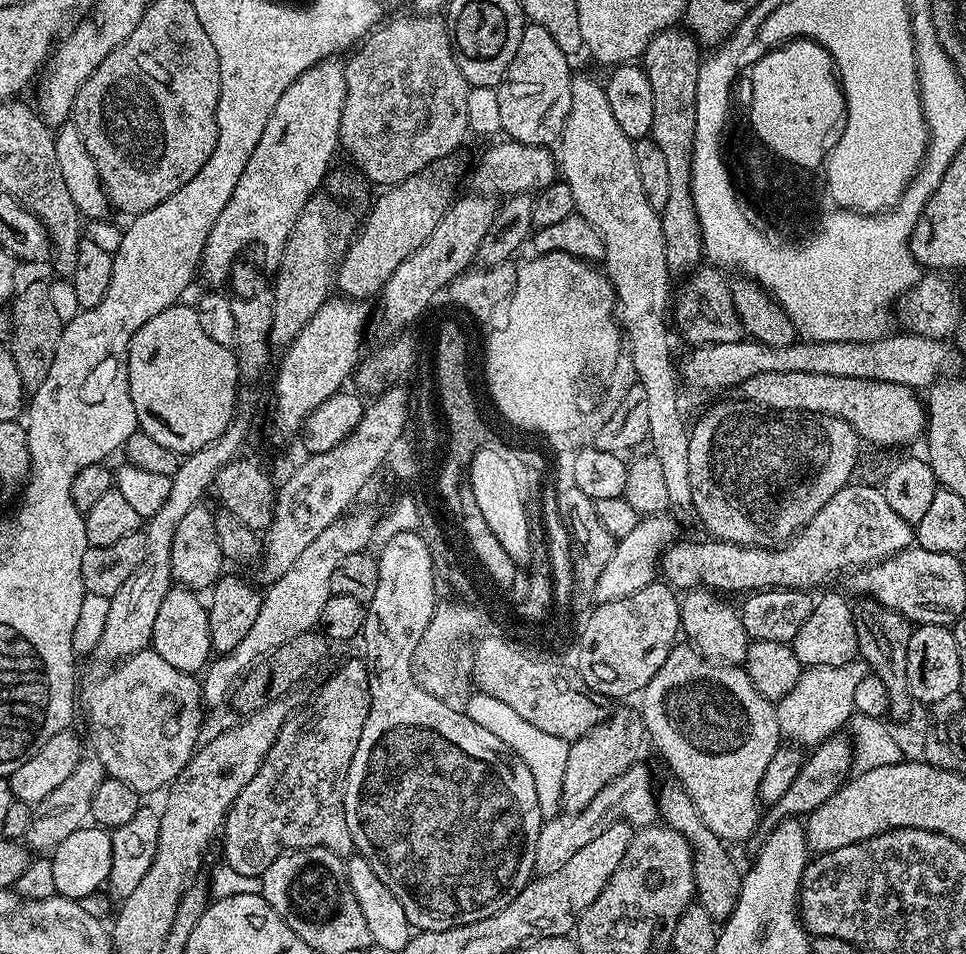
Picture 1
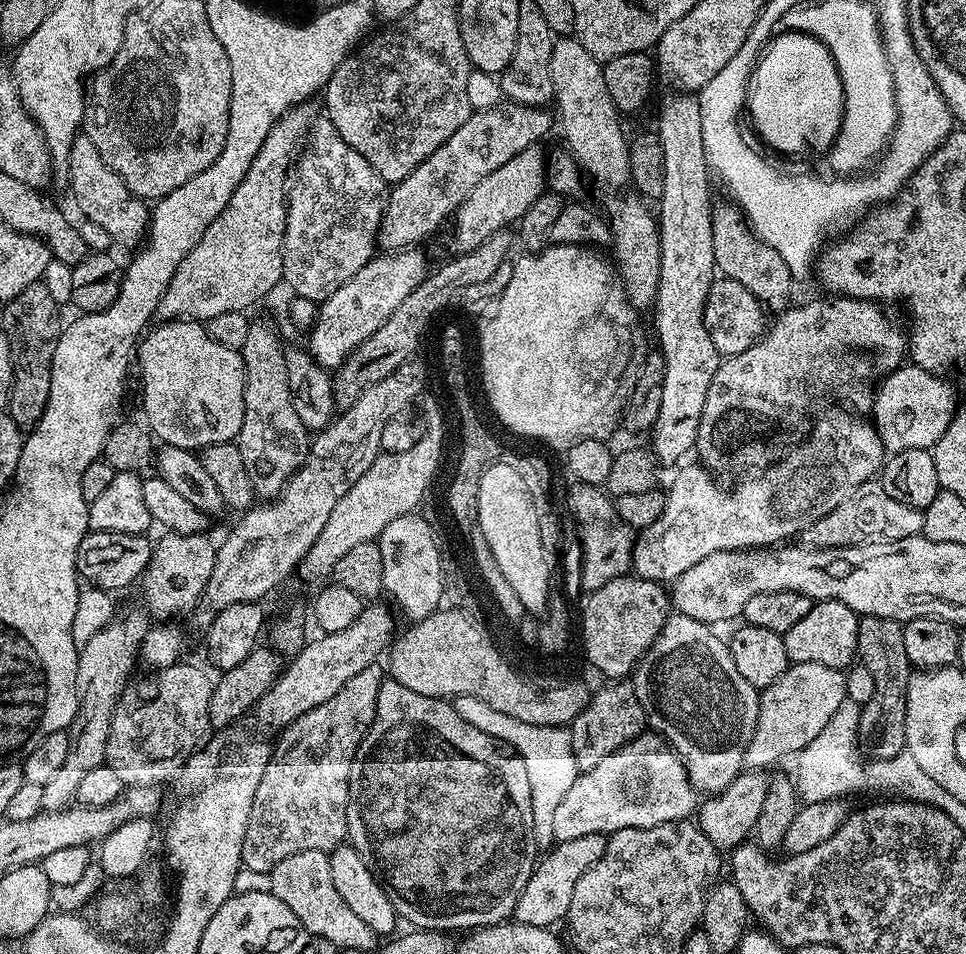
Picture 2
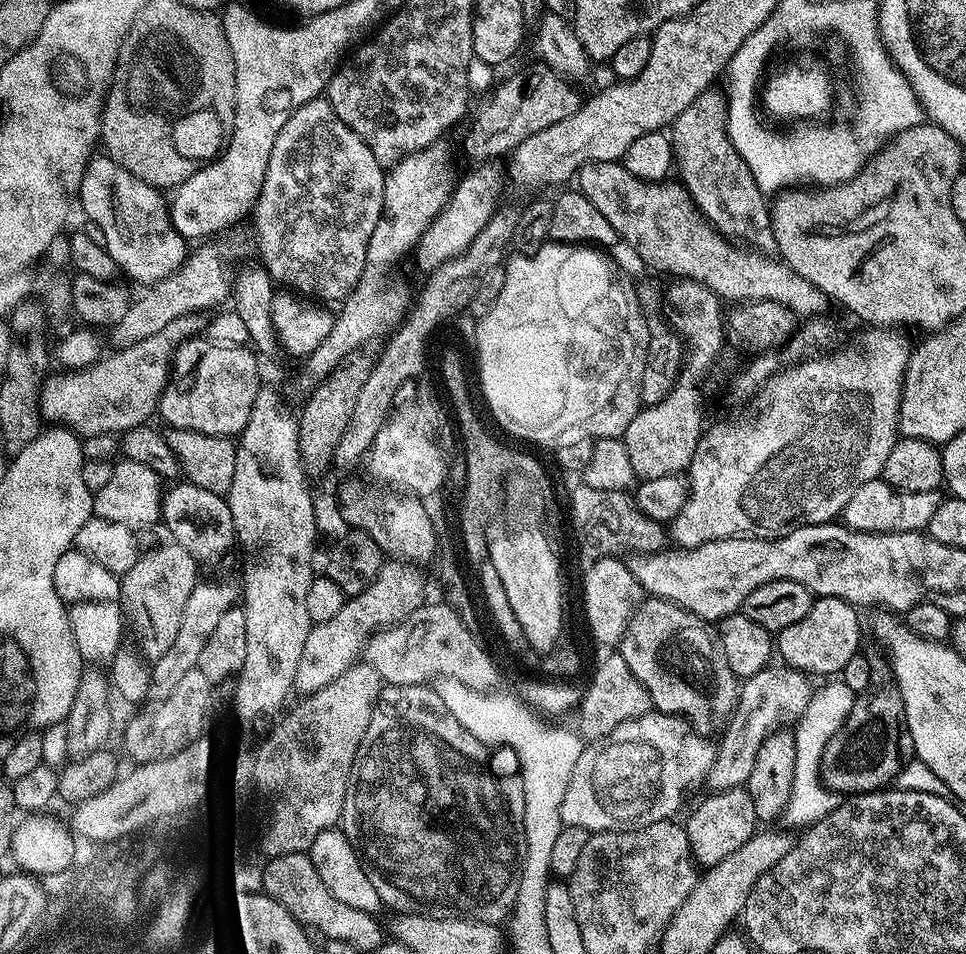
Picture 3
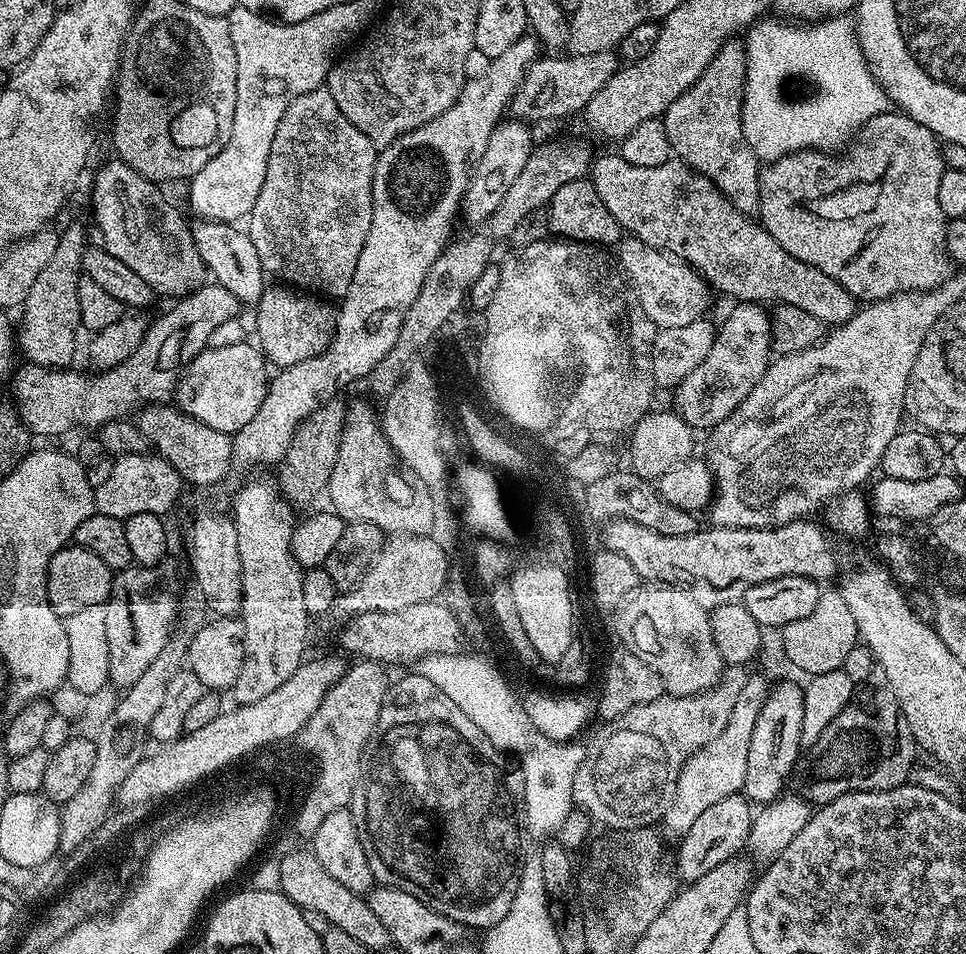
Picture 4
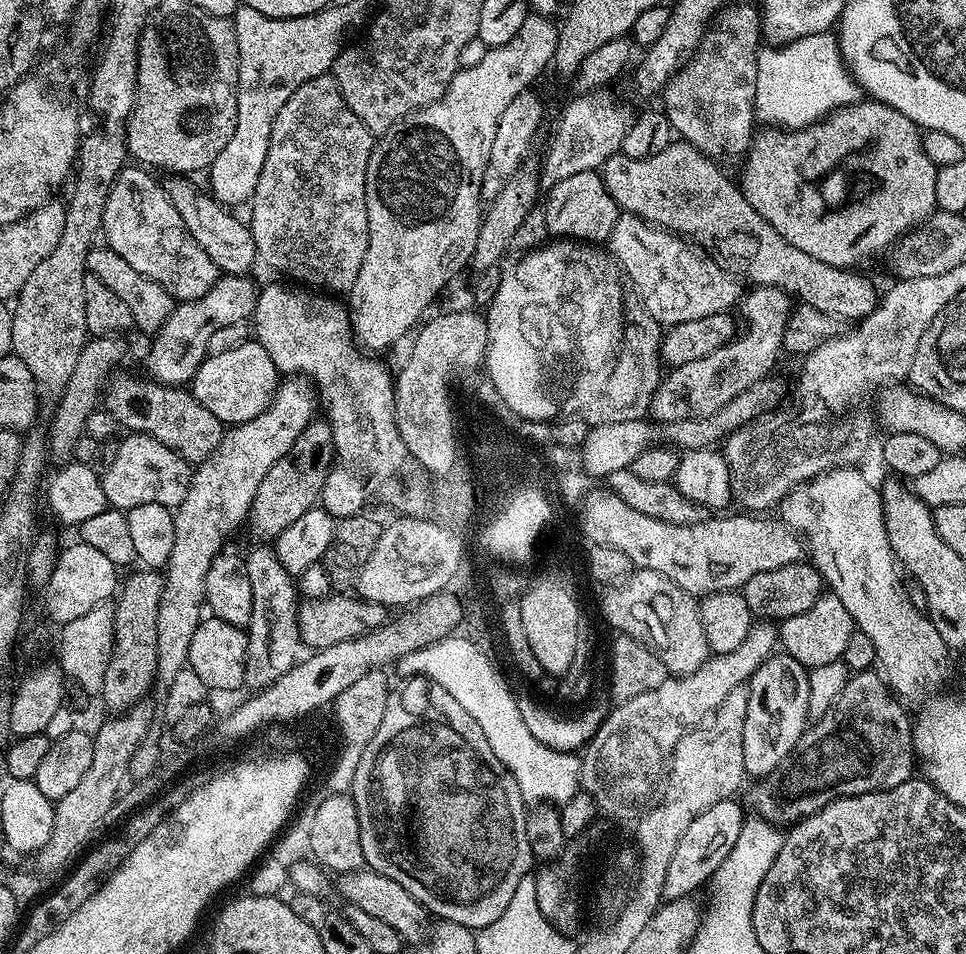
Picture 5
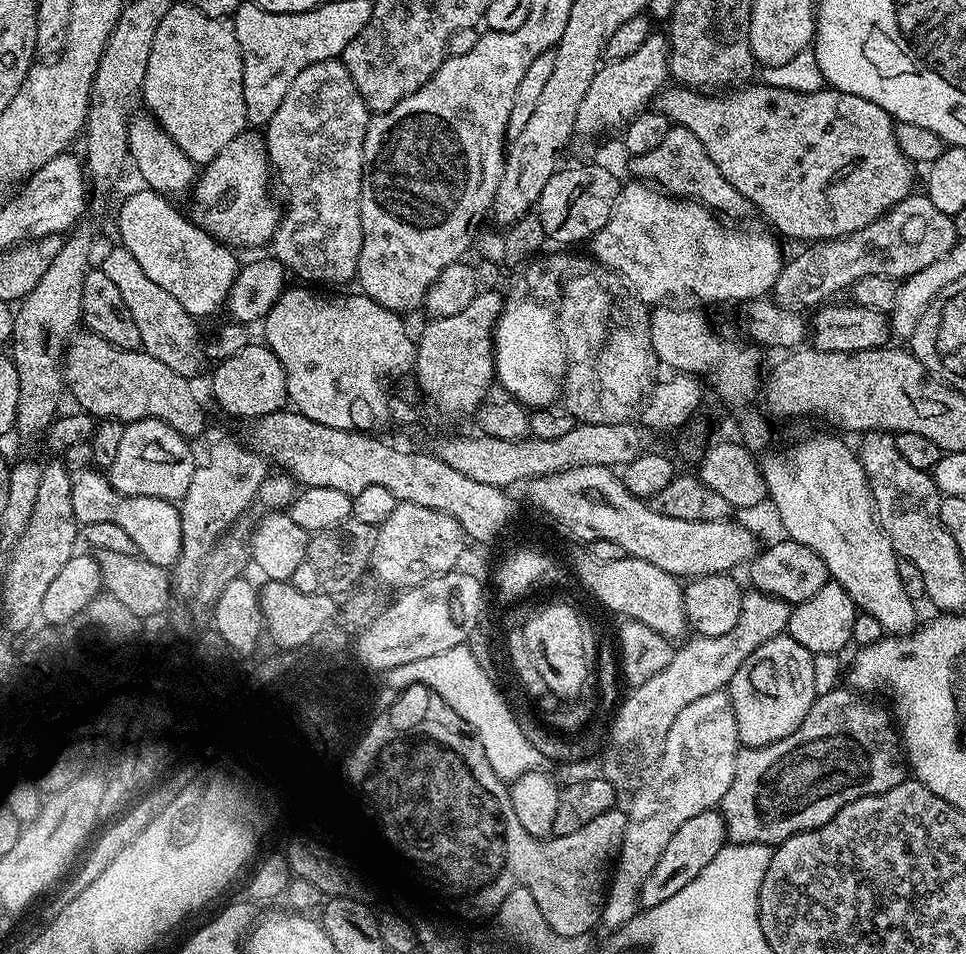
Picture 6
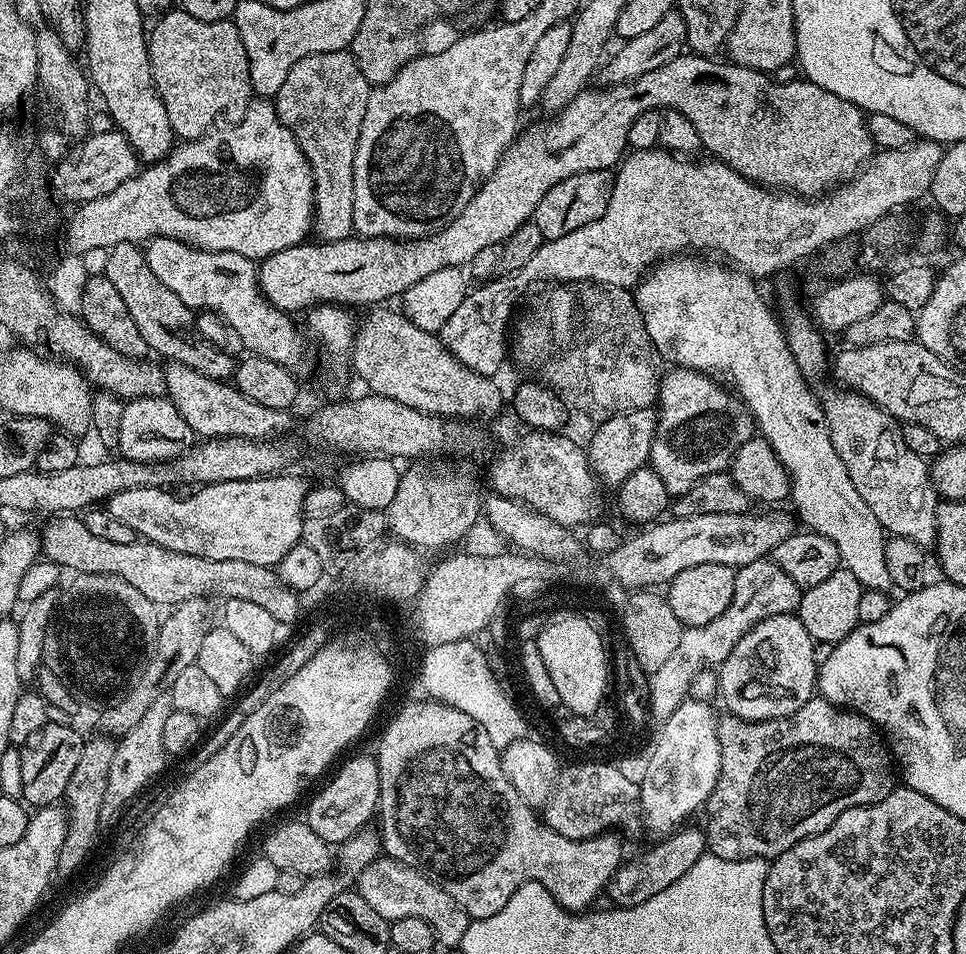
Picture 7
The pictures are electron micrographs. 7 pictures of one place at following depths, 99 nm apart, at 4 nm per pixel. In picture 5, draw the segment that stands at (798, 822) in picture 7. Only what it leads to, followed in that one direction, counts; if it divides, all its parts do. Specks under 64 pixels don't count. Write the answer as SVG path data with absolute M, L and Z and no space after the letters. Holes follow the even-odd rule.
M869 670L849 675L846 686L838 698L822 714L822 718L811 721L798 738L794 750L778 762L778 766L755 781L752 788L752 808L757 817L777 826L791 826L799 820L812 816L830 802L847 796L870 794L902 786L902 782L913 779L914 749L910 716L904 713L891 688L879 671Z

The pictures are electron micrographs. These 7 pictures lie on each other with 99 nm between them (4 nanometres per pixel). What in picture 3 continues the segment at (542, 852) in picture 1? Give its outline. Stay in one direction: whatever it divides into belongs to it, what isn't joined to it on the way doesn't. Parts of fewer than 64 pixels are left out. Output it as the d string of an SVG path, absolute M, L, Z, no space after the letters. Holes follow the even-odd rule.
M647 712L637 720L622 722L622 726L605 736L602 743L592 742L581 751L578 763L570 774L566 798L560 807L561 825L585 828L593 832L625 832L627 828L645 828L654 822L673 819L692 792L704 779L709 779L716 763L717 745L709 737L692 731L692 725L680 716L668 712Z

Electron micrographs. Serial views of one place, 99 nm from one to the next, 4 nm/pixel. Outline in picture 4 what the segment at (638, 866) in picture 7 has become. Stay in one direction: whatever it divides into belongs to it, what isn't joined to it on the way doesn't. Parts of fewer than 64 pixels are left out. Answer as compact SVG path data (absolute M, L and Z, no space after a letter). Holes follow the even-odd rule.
M737 794L730 798L722 798L722 802L714 802L694 821L694 826L679 837L680 849L674 852L674 871L681 881L691 882L702 878L702 874L710 874L714 866L722 866L730 857L741 851L740 847L748 844L748 836L752 832L753 805L747 796Z

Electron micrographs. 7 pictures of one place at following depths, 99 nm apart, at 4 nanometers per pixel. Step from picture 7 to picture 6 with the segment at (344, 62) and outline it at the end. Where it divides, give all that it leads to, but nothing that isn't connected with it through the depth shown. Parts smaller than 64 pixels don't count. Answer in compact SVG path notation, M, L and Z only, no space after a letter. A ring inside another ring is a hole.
M340 58L314 62L314 66L306 66L306 70L302 70L302 74L298 74L298 78L294 78L290 90L286 90L286 98L282 98L282 106L278 106L278 110L275 114L268 119L266 125L268 162L275 179L276 176L280 179L280 188L284 191L285 202L288 203L288 209L283 209L280 222L277 224L270 241L270 249L272 248L271 255L279 264L284 265L285 269L287 269L291 275L293 272L294 275L301 276L301 278L304 279L301 281L316 282L312 280L325 280L328 284L344 284L348 279L351 281L353 277L355 277L358 254L362 250L362 238L364 237L360 195L362 194L364 143L366 142L366 130L368 129L369 119L370 111L368 106L363 100L362 94L359 93L358 87L355 86L354 80L350 76L350 71L347 70Z

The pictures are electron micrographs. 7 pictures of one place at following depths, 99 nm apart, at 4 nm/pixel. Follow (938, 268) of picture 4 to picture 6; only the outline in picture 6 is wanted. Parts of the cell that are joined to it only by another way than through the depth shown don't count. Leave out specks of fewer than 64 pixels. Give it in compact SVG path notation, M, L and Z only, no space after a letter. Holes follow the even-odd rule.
M752 82L747 86L725 91L723 94L705 94L703 91L683 86L668 86L655 97L654 104L673 125L690 130L694 134L694 138L698 138L698 142L702 142L706 154L710 154L710 162L714 162L714 166L718 166L722 178L726 178L726 182L730 182L730 186L734 186L734 190L738 190L738 194L746 197L753 209L760 208L761 214L773 224L771 227L781 237L789 236L792 240L804 240L800 242L839 240L842 236L849 236L870 226L879 216L885 216L898 202L913 195L915 188L912 187L916 184L917 169L912 161L906 158L906 154L902 154L902 150L898 146L896 124L892 116L886 114L886 110L882 110L882 106L874 106L874 102L866 102L866 98L858 98L858 94L839 92L837 88L831 86L820 88L817 92L795 92L785 88L775 88L763 82Z

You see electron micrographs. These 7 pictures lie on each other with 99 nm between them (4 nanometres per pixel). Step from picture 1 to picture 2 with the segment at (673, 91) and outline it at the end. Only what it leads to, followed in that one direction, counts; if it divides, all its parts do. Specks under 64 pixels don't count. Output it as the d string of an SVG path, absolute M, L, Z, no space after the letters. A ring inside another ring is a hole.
M672 94L668 101L660 108L660 121L654 125L654 131L660 137L662 142L662 162L665 168L662 169L662 175L666 178L662 181L662 194L658 201L658 223L660 226L660 278L658 280L658 290L656 291L656 303L654 305L654 313L656 312L656 336L660 339L658 345L659 351L664 358L664 381L662 382L662 406L658 406L658 418L654 422L654 426L650 430L652 436L651 451L654 453L655 459L661 465L676 464L679 465L685 459L684 455L690 453L696 447L696 435L698 434L698 426L702 418L702 406L706 406L706 390L710 390L710 382L714 378L714 374L718 370L722 359L720 351L714 346L714 342L710 342L710 334L704 325L704 307L706 306L706 298L710 294L710 286L712 281L717 279L716 263L714 262L714 230L712 229L712 213L714 211L714 199L712 200L712 184L710 173L708 171L708 163L706 162L706 146L702 146L702 110L700 109L699 99L692 94Z

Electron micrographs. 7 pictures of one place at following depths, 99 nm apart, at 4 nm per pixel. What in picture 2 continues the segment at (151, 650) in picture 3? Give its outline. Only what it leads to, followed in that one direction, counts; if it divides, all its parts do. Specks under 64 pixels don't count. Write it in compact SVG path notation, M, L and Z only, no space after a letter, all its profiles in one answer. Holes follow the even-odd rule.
M168 530L164 537L155 541L152 557L142 577L144 584L143 607L157 621L168 622L180 618L183 612L191 613L199 605L200 596L206 590L206 582L210 582L210 574L214 574L217 545L212 544L208 534L178 534Z

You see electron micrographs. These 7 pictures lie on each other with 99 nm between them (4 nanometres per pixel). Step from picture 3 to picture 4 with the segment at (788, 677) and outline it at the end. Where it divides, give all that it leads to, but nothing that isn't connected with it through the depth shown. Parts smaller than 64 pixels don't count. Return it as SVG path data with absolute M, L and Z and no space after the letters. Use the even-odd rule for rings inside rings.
M749 675L748 681L742 686L742 694L738 694L738 702L734 702L734 710L716 738L706 747L688 759L678 774L678 782L674 790L674 798L666 810L662 821L662 828L669 837L679 838L694 826L698 814L702 814L714 802L722 802L722 798L737 795L744 787L746 778L746 758L750 758L750 737L754 735L754 722L762 710L764 700L770 691L769 681L762 677Z

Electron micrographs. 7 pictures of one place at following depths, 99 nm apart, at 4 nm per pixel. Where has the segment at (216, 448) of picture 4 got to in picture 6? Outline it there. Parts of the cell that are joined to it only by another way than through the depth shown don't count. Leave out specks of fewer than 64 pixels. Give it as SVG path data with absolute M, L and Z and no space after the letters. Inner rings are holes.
M87 330L73 335L62 361L62 371L67 391L72 391L72 396L77 400L79 407L93 418L105 416L108 420L131 422L154 418L164 420L174 426L183 436L195 438L204 432L204 408L196 397L196 392L191 388L189 377L174 374L170 366L158 362L150 353L143 350L122 350L110 342L106 342L94 332Z

